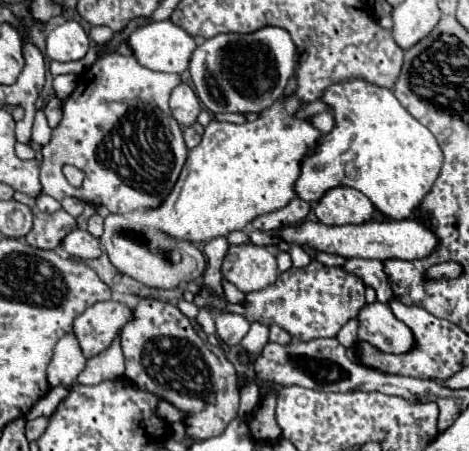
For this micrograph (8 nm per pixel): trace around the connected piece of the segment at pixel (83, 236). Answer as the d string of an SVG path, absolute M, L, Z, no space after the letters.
M73 229L65 235L65 239L61 241L61 247L79 259L95 259L101 255L101 245L99 239L95 239L89 231L81 231L81 229Z

